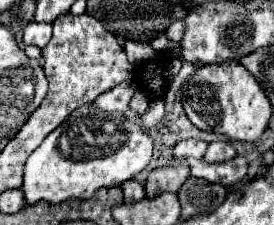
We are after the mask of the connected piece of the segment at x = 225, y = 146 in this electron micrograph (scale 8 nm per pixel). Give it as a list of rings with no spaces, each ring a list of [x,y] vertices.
[[[211,142],[203,160],[205,162],[225,162],[225,160],[231,160],[235,156],[237,156],[237,152],[229,142]]]

